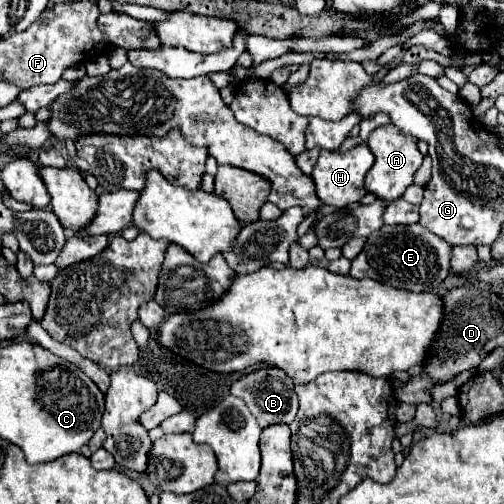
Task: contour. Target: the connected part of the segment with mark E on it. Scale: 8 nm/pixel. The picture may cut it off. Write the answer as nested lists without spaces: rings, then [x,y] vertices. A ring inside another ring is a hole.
[[[421,224],[409,226],[383,226],[381,230],[367,236],[365,248],[357,258],[351,260],[349,276],[361,280],[371,278],[381,284],[389,284],[399,290],[409,292],[429,292],[441,286],[441,282],[449,276],[449,260],[451,246],[437,238],[433,232],[425,230]]]

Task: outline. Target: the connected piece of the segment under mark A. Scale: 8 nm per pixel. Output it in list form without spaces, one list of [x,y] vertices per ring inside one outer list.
[[[387,124],[387,126],[379,126],[377,130],[371,132],[367,146],[371,148],[371,152],[375,156],[375,164],[365,176],[365,190],[383,200],[401,198],[405,188],[413,184],[413,176],[423,162],[423,154],[417,150],[415,138],[409,134],[401,134],[401,130],[397,130],[397,126]]]

